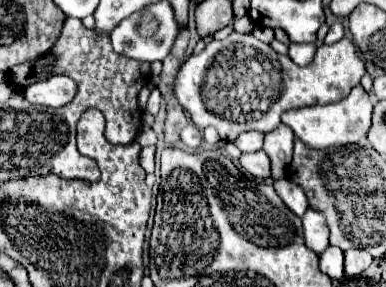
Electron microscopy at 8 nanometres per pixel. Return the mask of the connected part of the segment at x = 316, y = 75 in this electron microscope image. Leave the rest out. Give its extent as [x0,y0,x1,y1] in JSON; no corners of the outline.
[173,33,365,141]

